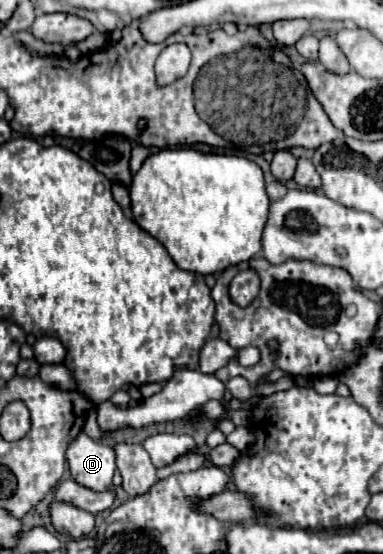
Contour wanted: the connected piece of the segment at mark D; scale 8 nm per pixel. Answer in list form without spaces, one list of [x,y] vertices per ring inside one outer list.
[[[79,434],[65,452],[69,472],[75,482],[87,488],[111,488],[111,478],[115,472],[113,448],[91,440],[87,434]]]

